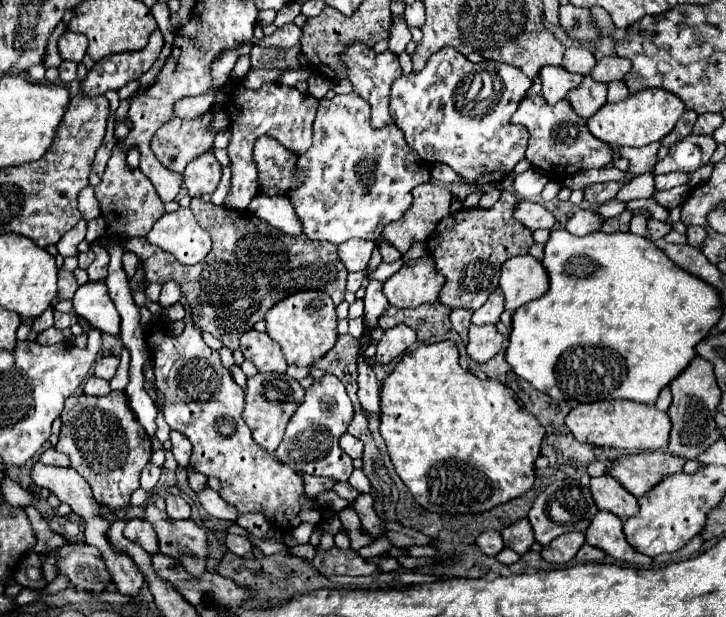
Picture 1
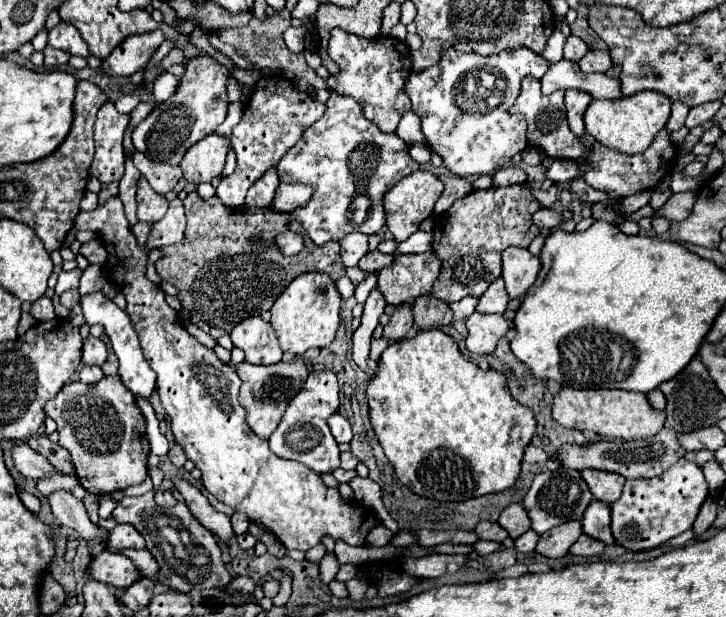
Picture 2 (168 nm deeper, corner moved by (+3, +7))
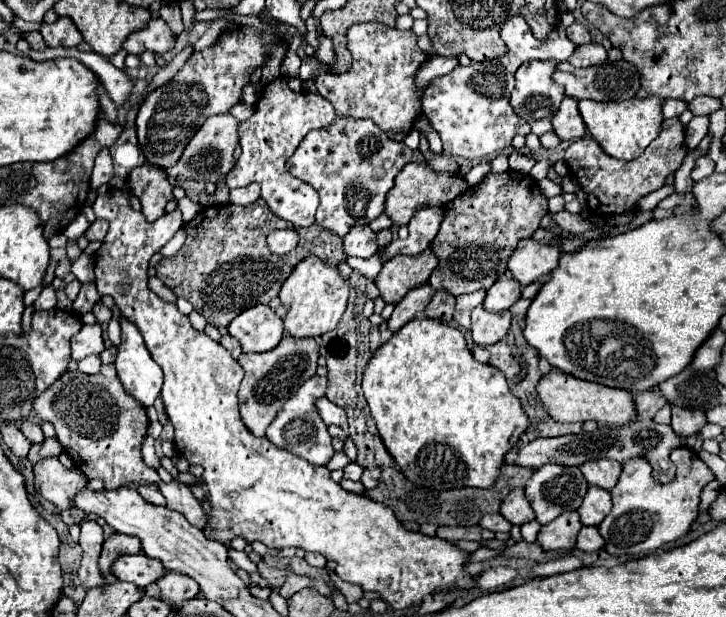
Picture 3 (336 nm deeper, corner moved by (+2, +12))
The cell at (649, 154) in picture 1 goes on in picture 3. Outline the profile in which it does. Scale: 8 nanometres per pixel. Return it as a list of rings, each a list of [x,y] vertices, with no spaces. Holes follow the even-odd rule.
[[[678,118],[664,120],[660,136],[636,158],[630,162],[616,160],[608,156],[594,138],[578,138],[570,144],[566,150],[566,164],[570,168],[570,174],[580,182],[582,190],[588,194],[588,206],[590,212],[598,212],[602,216],[610,214],[622,214],[632,208],[636,208],[638,198],[642,198],[648,192],[654,192],[664,186],[668,174],[672,174],[686,156],[686,142],[684,142],[684,126]]]

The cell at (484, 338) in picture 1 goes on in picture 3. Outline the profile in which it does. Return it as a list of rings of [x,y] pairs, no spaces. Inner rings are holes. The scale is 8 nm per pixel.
[[[482,306],[474,308],[472,312],[472,340],[478,346],[490,346],[500,342],[506,332],[510,330],[510,312],[498,312],[490,314]]]

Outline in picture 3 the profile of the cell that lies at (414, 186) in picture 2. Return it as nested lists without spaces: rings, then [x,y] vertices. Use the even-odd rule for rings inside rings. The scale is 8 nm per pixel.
[[[408,162],[400,174],[396,176],[396,184],[386,194],[386,214],[396,226],[406,226],[414,212],[418,212],[424,206],[444,206],[450,200],[454,200],[458,194],[468,190],[468,184],[464,178],[460,180],[460,174],[442,174],[434,172],[426,162]]]

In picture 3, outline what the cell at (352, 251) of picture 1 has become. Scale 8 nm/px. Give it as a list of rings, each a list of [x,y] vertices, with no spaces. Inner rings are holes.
[[[356,224],[346,236],[344,236],[344,254],[346,256],[358,256],[358,258],[370,258],[378,252],[376,234],[370,230],[370,226]]]

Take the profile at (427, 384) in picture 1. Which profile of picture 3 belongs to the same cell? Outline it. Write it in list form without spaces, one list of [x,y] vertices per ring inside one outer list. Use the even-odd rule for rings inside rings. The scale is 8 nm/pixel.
[[[424,316],[410,320],[374,352],[364,368],[362,390],[372,418],[376,420],[378,434],[402,474],[414,484],[436,490],[468,486],[490,488],[496,484],[500,468],[504,466],[504,456],[518,444],[528,428],[528,416],[520,400],[510,392],[504,374],[490,364],[478,362],[466,348],[458,328]]]

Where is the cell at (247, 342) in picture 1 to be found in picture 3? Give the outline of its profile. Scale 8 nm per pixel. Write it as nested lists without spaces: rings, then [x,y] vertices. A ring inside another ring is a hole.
[[[264,304],[238,314],[230,322],[228,332],[242,344],[242,352],[268,352],[276,348],[284,336],[282,320]]]

